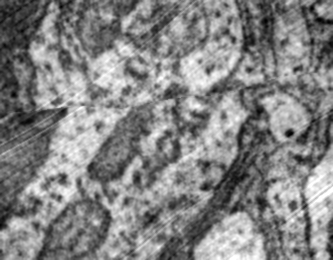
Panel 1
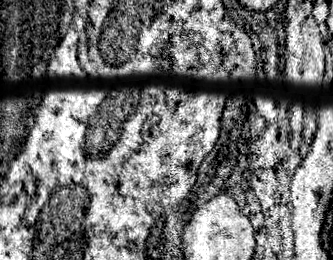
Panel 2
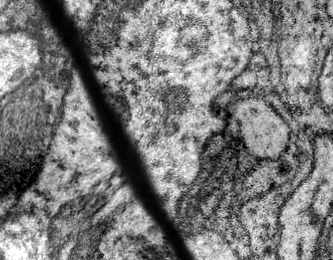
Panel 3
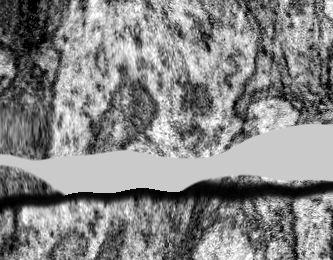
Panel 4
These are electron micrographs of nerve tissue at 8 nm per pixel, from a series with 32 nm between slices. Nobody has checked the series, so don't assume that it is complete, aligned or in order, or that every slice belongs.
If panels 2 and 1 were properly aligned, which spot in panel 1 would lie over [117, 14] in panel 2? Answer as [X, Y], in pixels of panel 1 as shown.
[97, 0]

